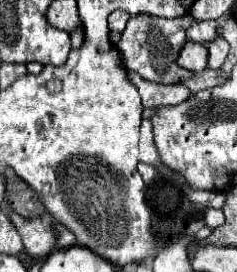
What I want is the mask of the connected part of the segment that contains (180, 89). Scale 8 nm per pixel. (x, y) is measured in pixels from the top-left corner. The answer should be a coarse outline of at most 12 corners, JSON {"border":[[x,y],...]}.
{"border":[[129,70],[145,108],[175,106],[193,96],[183,84],[147,82]]}

